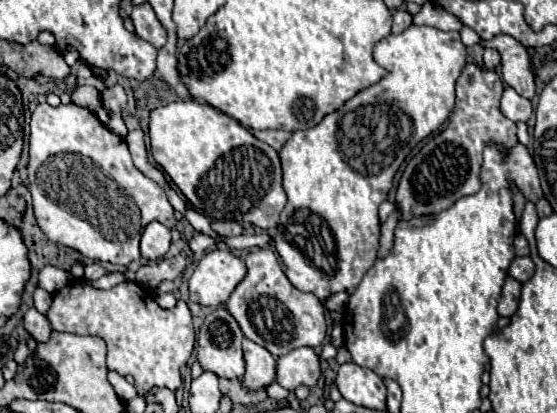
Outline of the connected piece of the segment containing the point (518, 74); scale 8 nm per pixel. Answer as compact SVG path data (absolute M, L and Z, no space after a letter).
M495 35L493 39L481 39L479 45L493 47L501 55L501 75L509 87L513 87L519 95L531 99L535 95L535 75L531 71L527 49L515 41L511 35Z

